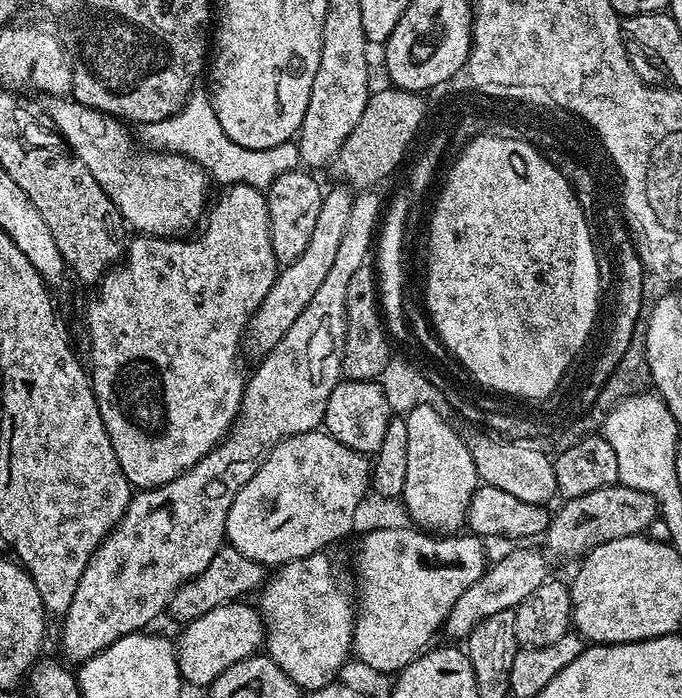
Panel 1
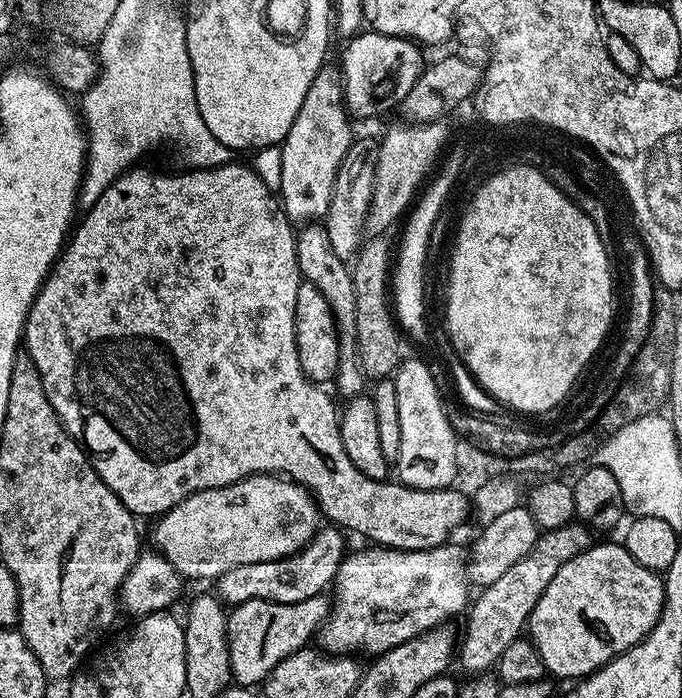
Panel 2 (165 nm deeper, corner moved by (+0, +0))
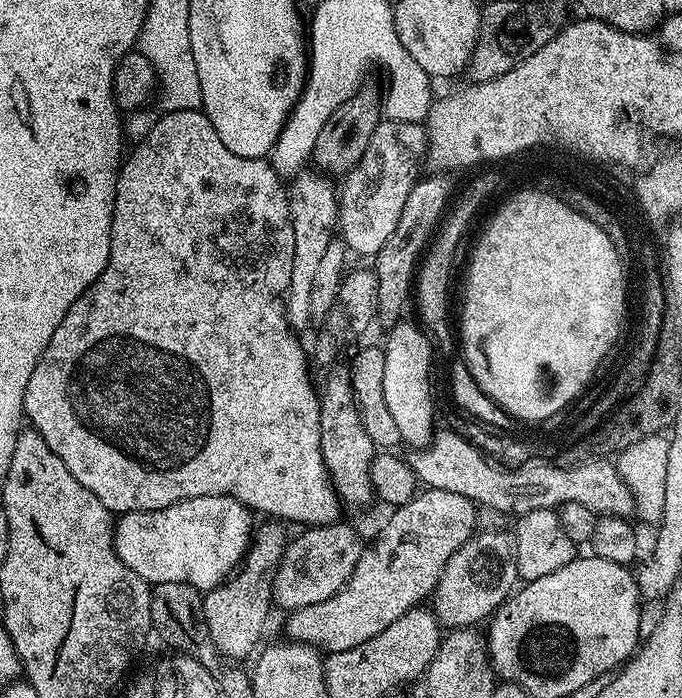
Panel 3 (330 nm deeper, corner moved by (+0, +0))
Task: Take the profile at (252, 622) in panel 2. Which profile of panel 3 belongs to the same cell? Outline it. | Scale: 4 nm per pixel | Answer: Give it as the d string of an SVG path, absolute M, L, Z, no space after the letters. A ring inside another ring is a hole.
M433 488L421 491L411 502L391 513L388 525L377 534L376 541L361 551L358 566L354 566L354 574L350 574L341 592L334 594L326 602L295 609L289 615L292 617L288 620L287 639L296 640L299 644L311 644L312 647L331 654L362 646L362 642L370 642L370 638L382 634L386 626L398 622L398 618L423 605L435 592L446 562L450 562L452 555L467 540L471 540L477 531L476 512L478 513L478 505L470 498L462 498L462 494L450 494L450 490Z

